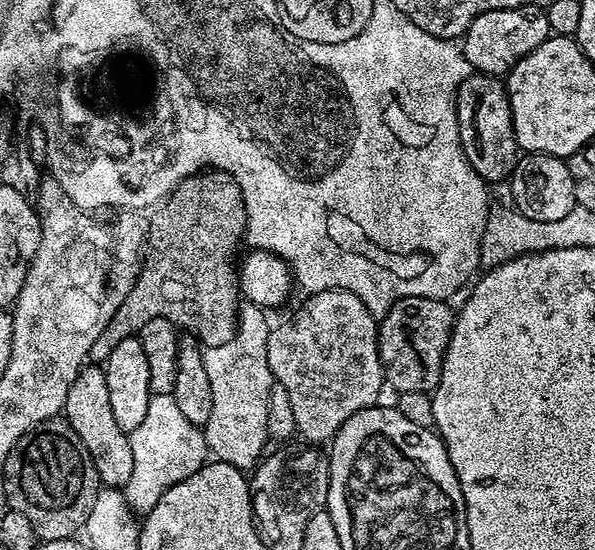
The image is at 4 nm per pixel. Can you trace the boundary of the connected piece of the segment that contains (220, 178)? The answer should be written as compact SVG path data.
M203 169L196 175L187 175L182 179L175 187L174 194L151 215L154 216L148 219L148 234L144 240L146 248L138 280L128 297L124 297L120 309L116 309L112 321L108 321L100 337L96 337L90 350L91 360L105 361L108 353L112 353L120 341L135 338L141 327L154 317L167 318L178 329L193 335L203 348L232 341L240 306L234 254L238 246L243 246L246 234L246 200L242 187L227 171Z

